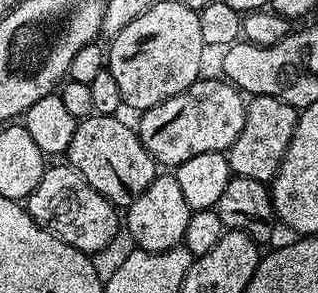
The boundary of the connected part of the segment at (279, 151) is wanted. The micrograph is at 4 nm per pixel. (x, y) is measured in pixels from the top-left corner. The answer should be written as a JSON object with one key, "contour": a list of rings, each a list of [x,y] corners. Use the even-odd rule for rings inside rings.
{"contour":[[[264,95],[250,96],[246,104],[245,129],[241,129],[241,137],[237,137],[237,141],[233,141],[233,145],[226,151],[227,163],[231,167],[232,176],[240,175],[270,184],[289,149],[293,129],[299,120],[299,111],[285,105],[285,101],[277,101],[277,97]]]}

